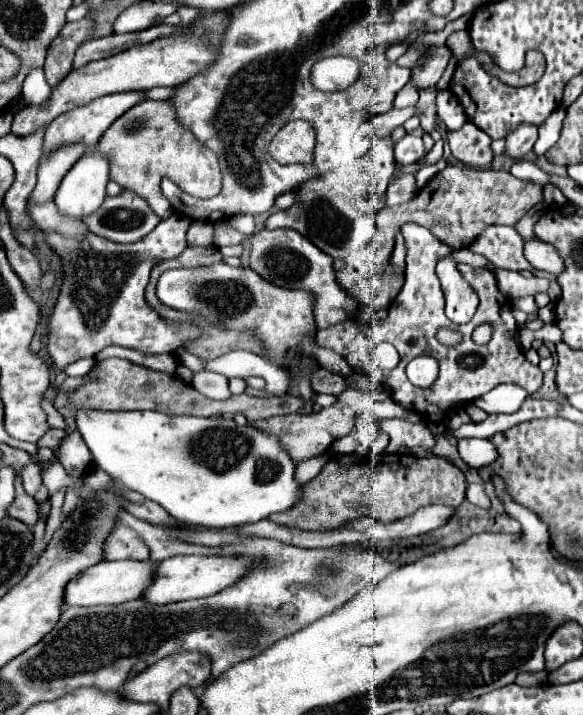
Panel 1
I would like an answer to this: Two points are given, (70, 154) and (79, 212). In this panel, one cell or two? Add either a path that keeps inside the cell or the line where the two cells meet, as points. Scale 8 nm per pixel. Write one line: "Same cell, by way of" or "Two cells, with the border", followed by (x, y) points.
Two cells, with the border (53, 200), (63, 177), (89, 149)

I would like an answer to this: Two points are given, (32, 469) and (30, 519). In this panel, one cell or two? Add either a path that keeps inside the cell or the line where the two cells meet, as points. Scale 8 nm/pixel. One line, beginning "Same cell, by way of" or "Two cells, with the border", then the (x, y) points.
Two cells, with the border (19, 476), (20, 478), (22, 478), (22, 484), (24, 490), (27, 492), (27, 495), (30, 495), (32, 498), (35, 498)

